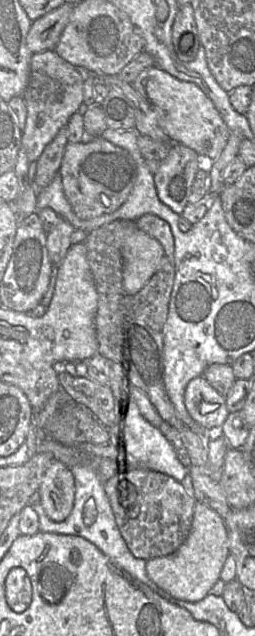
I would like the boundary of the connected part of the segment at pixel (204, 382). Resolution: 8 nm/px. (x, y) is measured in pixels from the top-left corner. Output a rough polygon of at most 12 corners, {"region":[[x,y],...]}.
{"region":[[203,376],[188,383],[191,417],[220,432],[230,413],[226,398]]}

